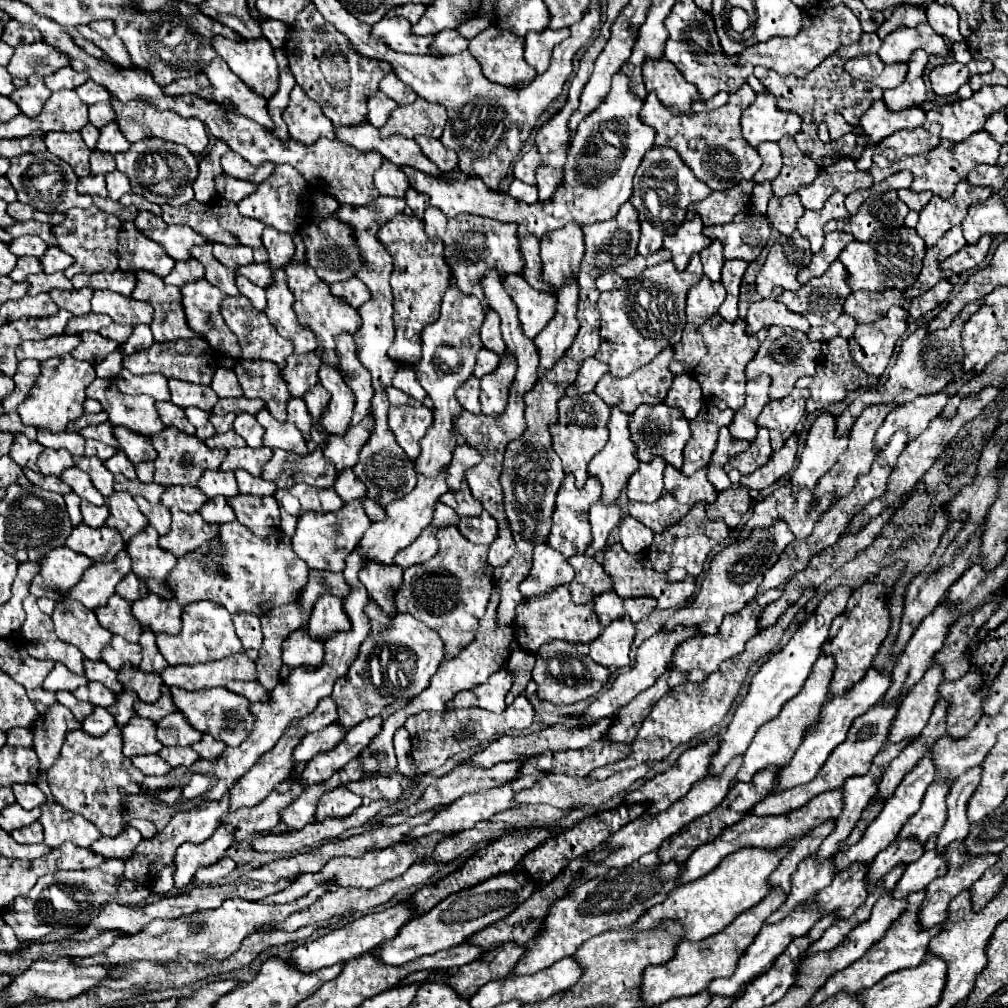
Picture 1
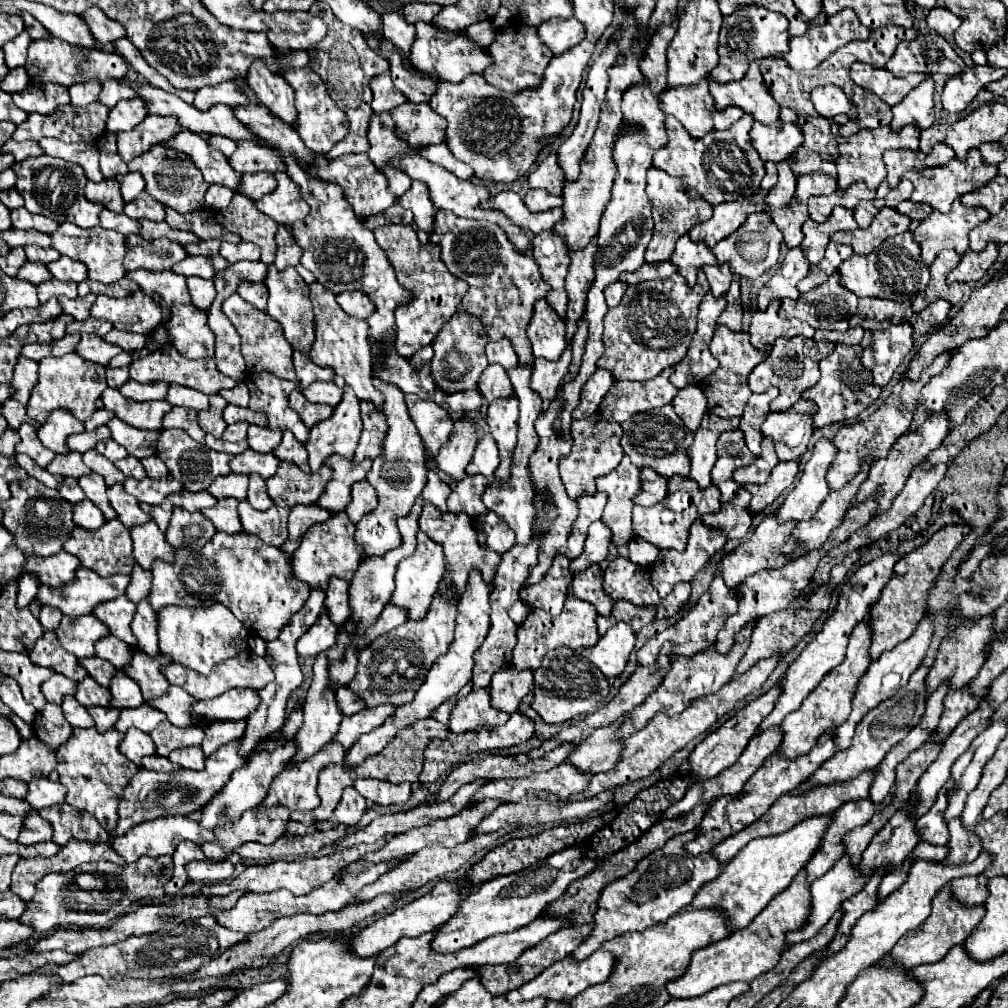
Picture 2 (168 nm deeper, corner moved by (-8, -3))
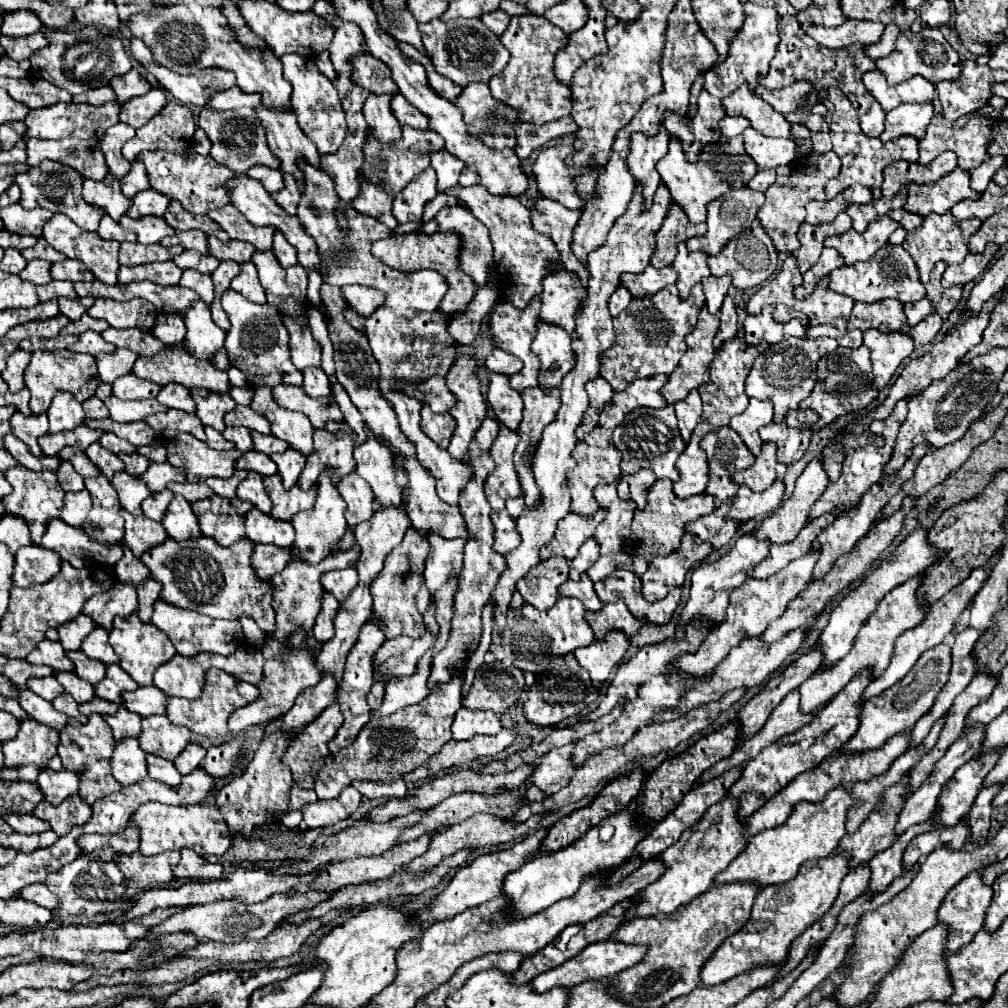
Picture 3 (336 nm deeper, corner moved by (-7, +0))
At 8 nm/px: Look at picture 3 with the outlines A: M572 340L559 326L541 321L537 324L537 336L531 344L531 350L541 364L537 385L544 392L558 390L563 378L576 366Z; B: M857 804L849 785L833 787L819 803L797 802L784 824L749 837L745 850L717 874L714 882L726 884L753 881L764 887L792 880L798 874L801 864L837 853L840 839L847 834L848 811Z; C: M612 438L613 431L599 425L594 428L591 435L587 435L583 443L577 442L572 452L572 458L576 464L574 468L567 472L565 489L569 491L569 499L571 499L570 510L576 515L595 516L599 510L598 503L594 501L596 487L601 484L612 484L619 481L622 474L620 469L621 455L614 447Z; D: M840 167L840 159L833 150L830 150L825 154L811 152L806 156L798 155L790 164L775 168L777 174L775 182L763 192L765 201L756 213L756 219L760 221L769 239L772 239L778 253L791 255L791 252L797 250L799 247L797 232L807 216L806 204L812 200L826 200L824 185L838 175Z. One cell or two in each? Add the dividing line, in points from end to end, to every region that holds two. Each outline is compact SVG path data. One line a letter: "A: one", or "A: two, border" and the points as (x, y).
A: one
B: one
C: one
D: one

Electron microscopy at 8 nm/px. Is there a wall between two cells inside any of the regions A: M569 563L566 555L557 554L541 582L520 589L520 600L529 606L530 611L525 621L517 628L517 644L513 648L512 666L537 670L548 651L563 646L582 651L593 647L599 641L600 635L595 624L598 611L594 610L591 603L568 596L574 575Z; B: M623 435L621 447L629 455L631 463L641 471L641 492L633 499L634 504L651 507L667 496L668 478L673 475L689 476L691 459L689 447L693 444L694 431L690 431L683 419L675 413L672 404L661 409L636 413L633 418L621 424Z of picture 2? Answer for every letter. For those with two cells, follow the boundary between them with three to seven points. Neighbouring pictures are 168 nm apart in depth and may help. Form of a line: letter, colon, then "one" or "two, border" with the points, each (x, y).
A: two, border (567, 595), (562, 611), (556, 615), (551, 615), (537, 607), (530, 608)
B: two, border (640, 469), (650, 466), (667, 478)

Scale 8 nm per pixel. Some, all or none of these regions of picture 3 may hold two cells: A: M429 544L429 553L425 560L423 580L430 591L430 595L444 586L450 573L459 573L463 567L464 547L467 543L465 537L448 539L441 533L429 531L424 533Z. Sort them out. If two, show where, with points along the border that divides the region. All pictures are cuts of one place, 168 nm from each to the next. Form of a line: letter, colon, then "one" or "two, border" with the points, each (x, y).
A: one

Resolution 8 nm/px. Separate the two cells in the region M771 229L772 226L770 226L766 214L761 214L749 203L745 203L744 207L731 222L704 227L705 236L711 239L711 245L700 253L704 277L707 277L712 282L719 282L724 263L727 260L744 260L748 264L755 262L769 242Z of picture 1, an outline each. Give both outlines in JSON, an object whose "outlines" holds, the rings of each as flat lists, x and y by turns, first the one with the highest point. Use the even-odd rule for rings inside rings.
{"outlines":[[[745,203,731,222,704,227,703,232,711,241,718,240,722,244,725,261,744,260,751,264,767,246,771,229,766,214]],[[718,240,711,241,711,245,700,253,700,260,703,264,704,277,712,282,719,282,725,263,722,244]]]}

